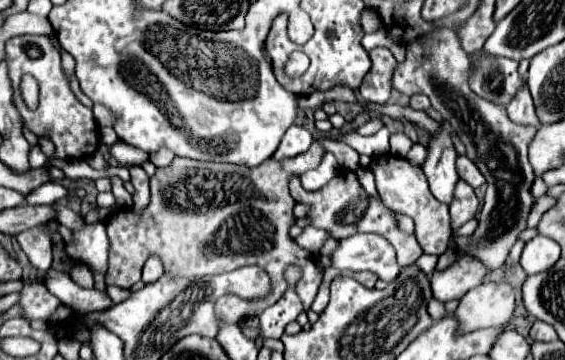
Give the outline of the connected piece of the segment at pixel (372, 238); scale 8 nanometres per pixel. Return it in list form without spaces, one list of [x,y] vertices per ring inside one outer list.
[[[355,234],[341,240],[339,248],[331,254],[331,262],[339,270],[369,270],[385,282],[395,280],[399,274],[391,242],[379,234]]]

